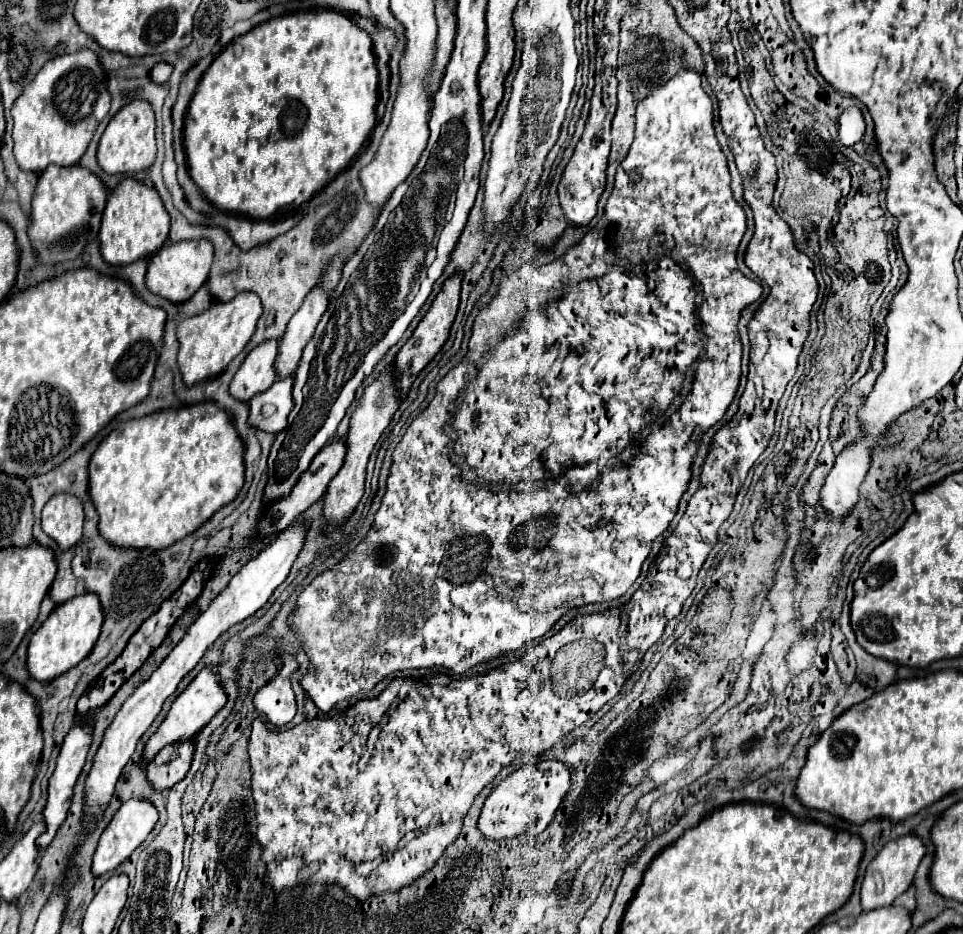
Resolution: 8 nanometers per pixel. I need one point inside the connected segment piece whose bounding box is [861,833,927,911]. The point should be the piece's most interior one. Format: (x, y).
(889, 875)

